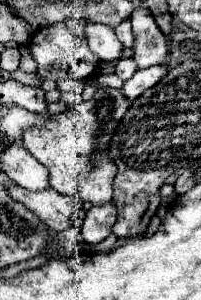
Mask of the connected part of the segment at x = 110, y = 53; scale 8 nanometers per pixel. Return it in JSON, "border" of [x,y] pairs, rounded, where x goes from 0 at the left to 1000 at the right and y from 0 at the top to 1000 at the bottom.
{"border":[[[433,77],[423,83],[423,123],[433,123],[453,170],[493,197],[522,197],[522,203],[552,203],[552,210],[592,203],[612,150],[582,130],[562,90],[512,83],[512,77]]]}

